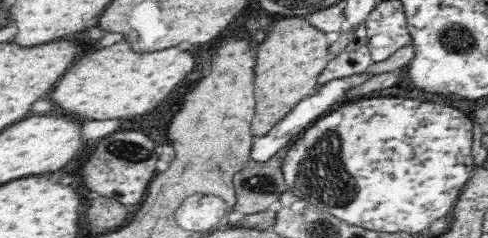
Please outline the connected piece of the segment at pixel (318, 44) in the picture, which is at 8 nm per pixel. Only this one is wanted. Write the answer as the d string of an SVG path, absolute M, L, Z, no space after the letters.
M285 17L273 26L271 34L257 48L253 68L257 98L257 112L250 126L253 136L265 136L287 112L314 92L317 77L332 57L329 47L325 32L317 30L302 17Z

